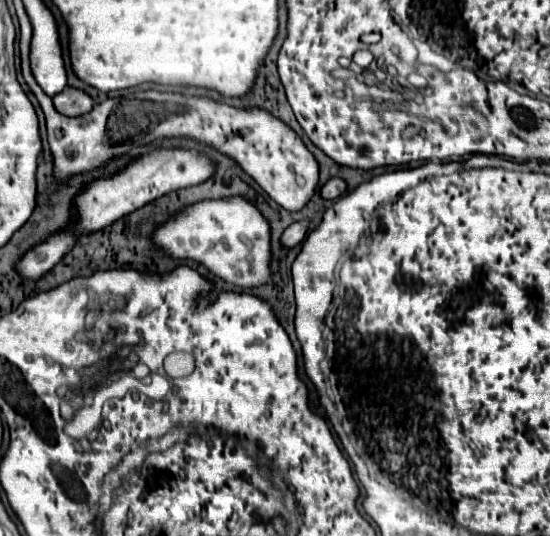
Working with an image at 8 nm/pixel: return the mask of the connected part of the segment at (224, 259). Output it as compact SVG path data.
M240 196L230 200L204 200L194 206L188 206L186 210L176 214L176 218L172 218L170 222L158 226L152 240L158 248L162 248L162 240L166 240L168 246L164 248L170 256L192 258L196 262L202 262L214 276L228 280L238 288L254 288L256 284L270 280L270 226L266 218L258 212L258 208L242 200Z

